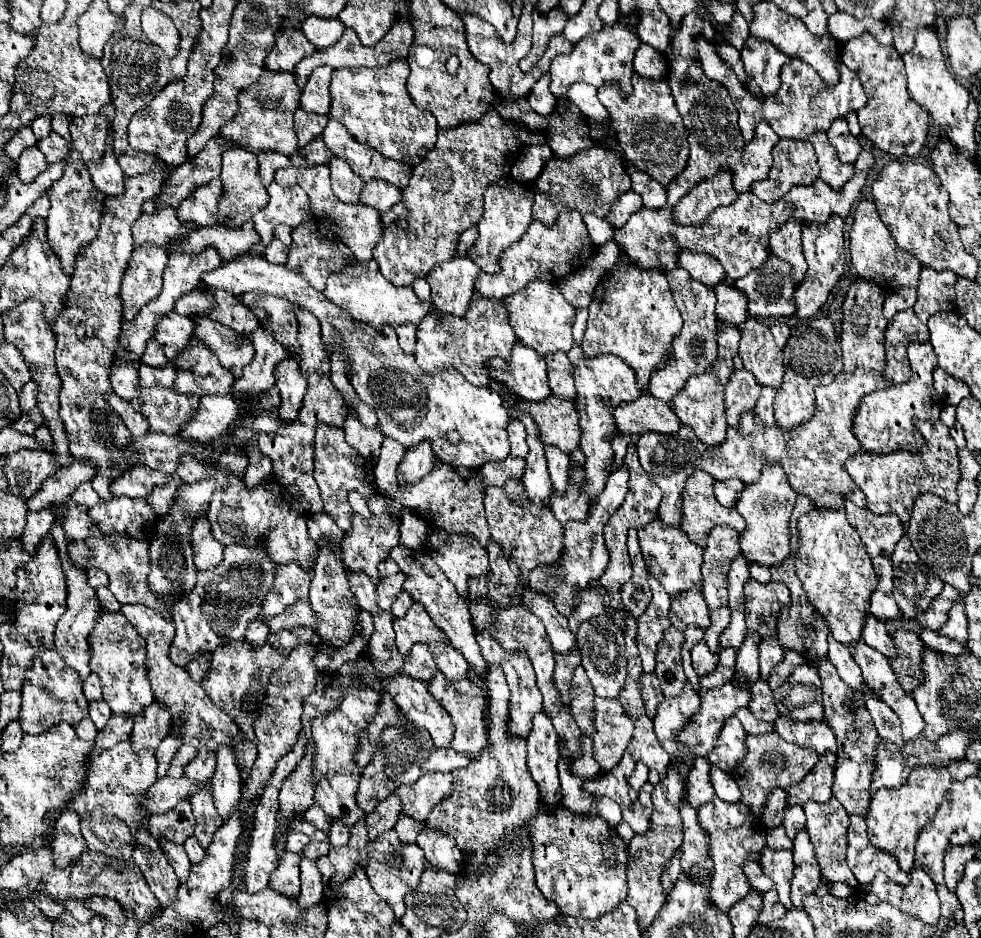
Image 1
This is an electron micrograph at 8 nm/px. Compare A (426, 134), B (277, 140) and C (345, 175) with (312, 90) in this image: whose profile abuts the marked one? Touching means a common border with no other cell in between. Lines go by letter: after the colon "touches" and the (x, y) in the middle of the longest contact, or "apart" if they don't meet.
A: touches (329, 92)
B: touches (299, 98)
C: apart

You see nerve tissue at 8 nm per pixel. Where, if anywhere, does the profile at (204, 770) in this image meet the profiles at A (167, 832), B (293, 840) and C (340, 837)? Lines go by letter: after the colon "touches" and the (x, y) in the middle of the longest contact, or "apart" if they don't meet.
A: apart
B: apart
C: apart

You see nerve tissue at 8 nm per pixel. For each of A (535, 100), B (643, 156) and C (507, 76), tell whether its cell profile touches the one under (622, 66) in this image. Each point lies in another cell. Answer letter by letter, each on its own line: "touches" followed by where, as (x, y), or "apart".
A: touches (551, 90)
B: touches (619, 87)
C: touches (559, 55)

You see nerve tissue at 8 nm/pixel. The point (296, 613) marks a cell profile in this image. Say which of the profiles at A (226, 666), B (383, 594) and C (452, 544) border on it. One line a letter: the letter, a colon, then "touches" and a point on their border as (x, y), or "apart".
A: touches (292, 628)
B: apart
C: apart

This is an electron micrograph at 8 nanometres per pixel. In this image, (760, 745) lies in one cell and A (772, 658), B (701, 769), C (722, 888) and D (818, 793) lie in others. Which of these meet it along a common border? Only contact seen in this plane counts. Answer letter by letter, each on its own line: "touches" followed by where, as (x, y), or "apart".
A: apart
B: apart
C: touches (750, 810)
D: touches (805, 775)

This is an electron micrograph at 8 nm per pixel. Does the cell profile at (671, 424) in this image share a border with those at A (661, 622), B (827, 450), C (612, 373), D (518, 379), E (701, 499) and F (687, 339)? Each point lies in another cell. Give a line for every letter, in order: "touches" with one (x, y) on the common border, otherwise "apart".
A: apart
B: touches (659, 432)
C: touches (616, 407)
D: apart
E: apart
F: touches (657, 398)

